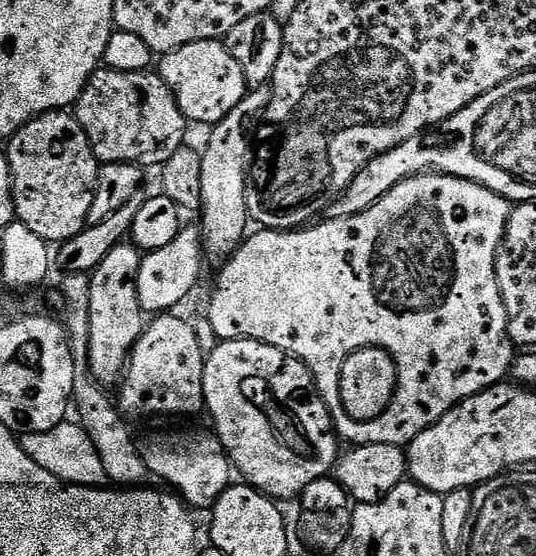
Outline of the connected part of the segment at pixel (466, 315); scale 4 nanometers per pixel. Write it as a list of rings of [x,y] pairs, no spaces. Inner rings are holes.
[[[425,173],[403,179],[398,185],[394,185],[394,189],[390,189],[390,193],[382,197],[382,201],[370,205],[370,209],[357,215],[351,215],[345,219],[325,218],[324,223],[317,222],[315,225],[291,231],[257,230],[257,235],[249,234],[237,249],[236,254],[221,266],[225,267],[221,269],[220,276],[216,279],[212,300],[208,303],[208,323],[212,326],[213,333],[217,335],[215,337],[217,340],[253,339],[282,349],[286,354],[301,359],[310,369],[318,393],[333,417],[341,414],[339,371],[342,369],[343,362],[355,350],[363,347],[380,347],[388,351],[397,365],[397,387],[389,407],[376,420],[365,423],[359,423],[341,414],[338,419],[338,435],[341,440],[349,439],[349,444],[352,445],[369,443],[370,445],[398,445],[407,448],[408,444],[414,441],[414,437],[418,437],[418,433],[422,433],[430,425],[438,422],[446,412],[454,410],[462,400],[474,397],[488,387],[494,387],[509,378],[514,358],[514,344],[512,338],[508,336],[506,305],[498,289],[496,258],[500,252],[500,243],[504,240],[508,218],[512,216],[512,208],[513,204],[509,200],[474,181],[459,179],[453,175]]]

